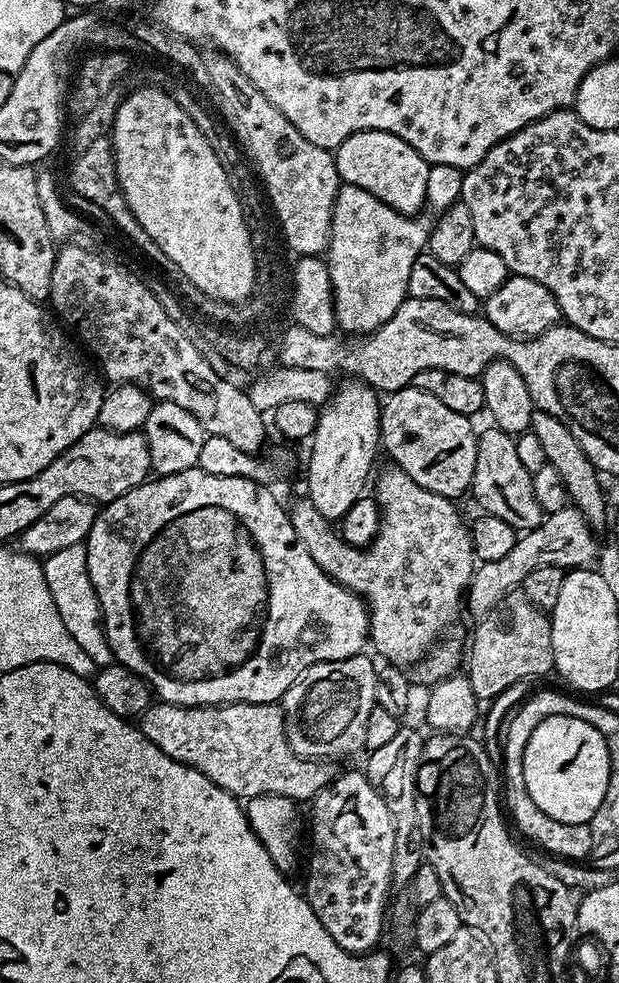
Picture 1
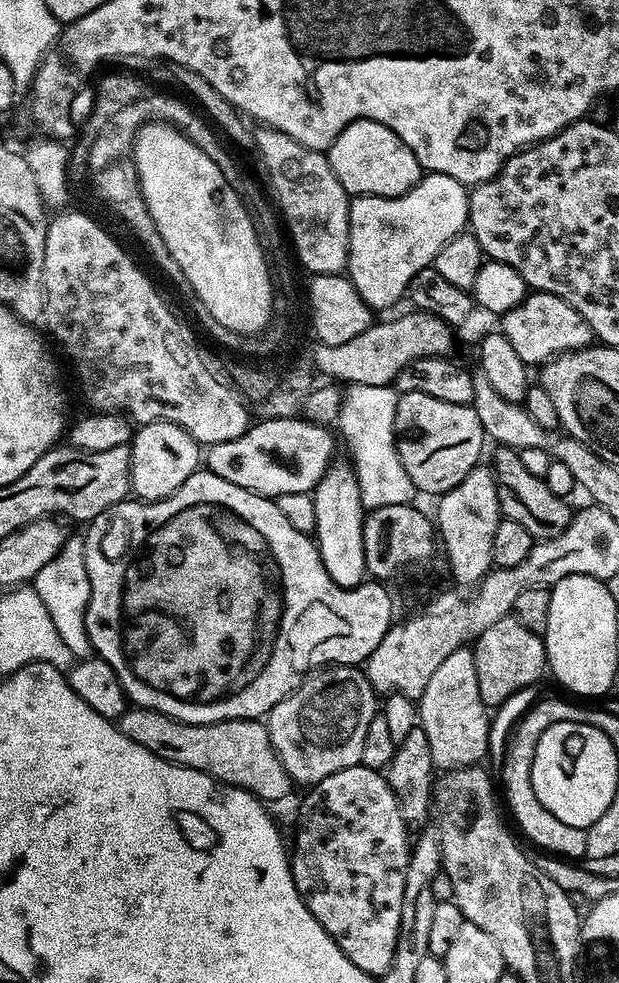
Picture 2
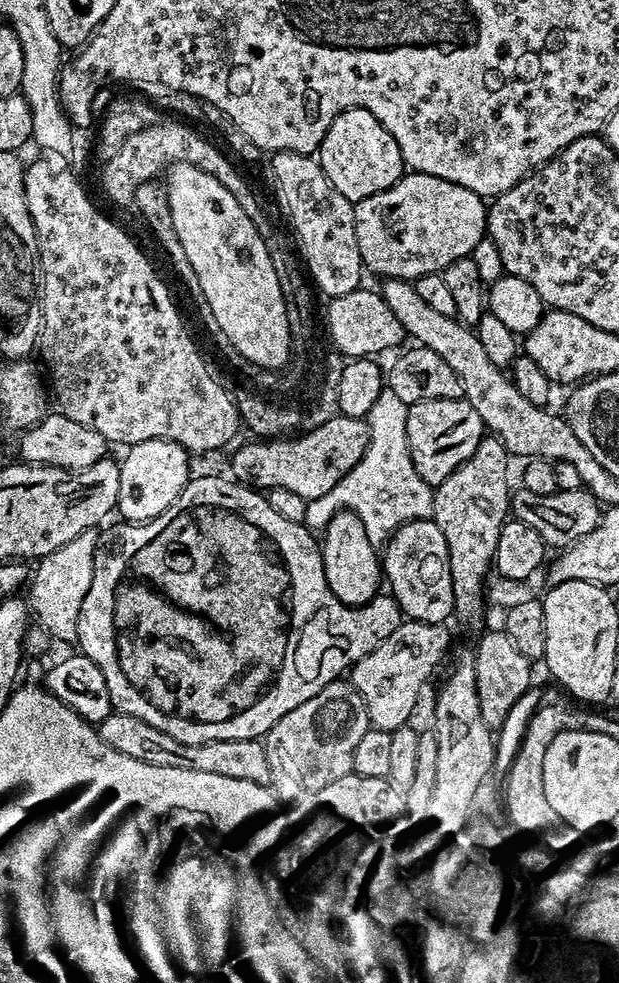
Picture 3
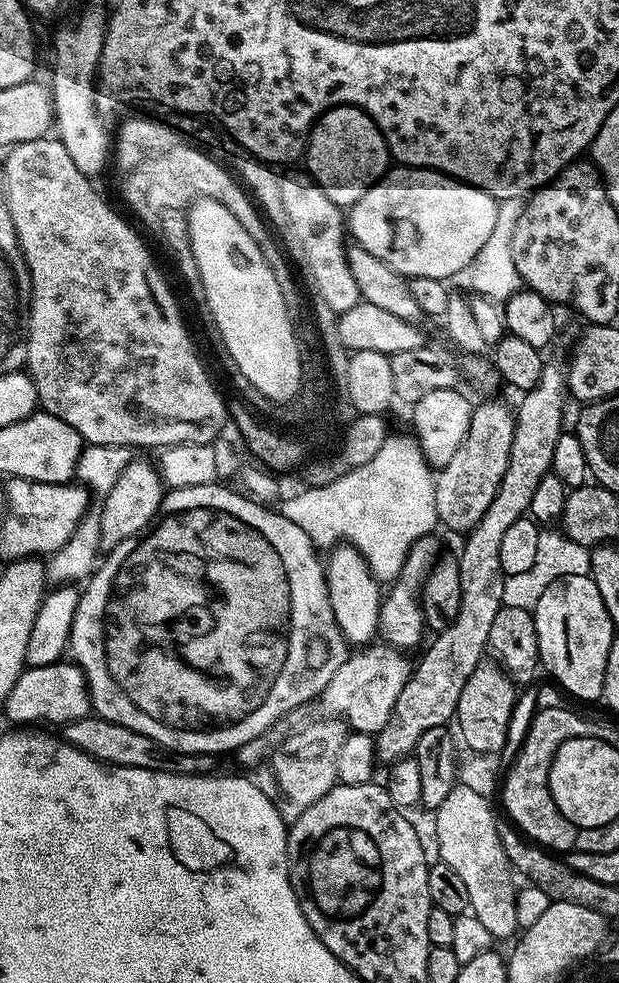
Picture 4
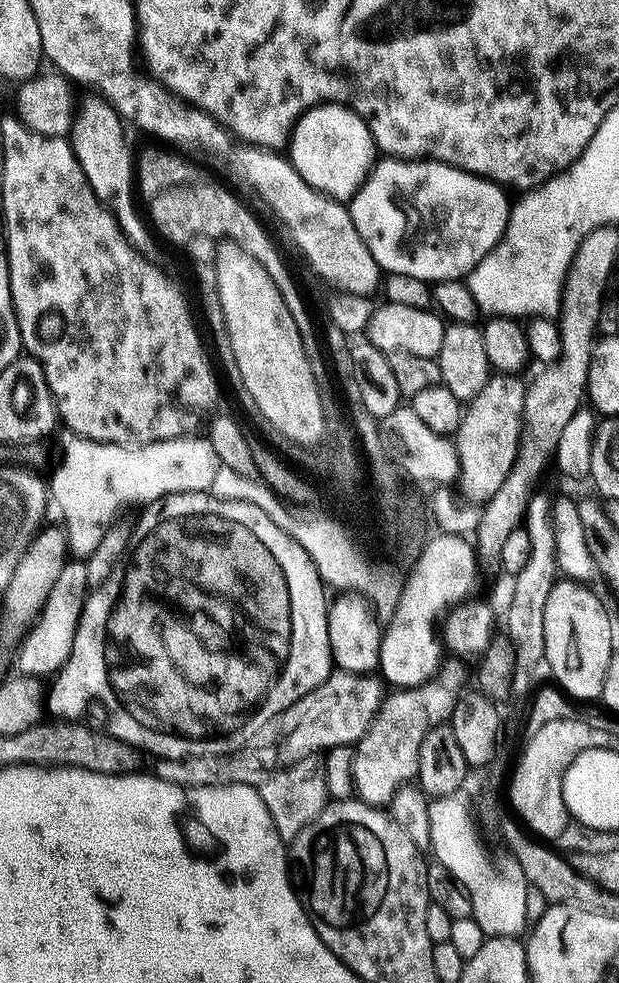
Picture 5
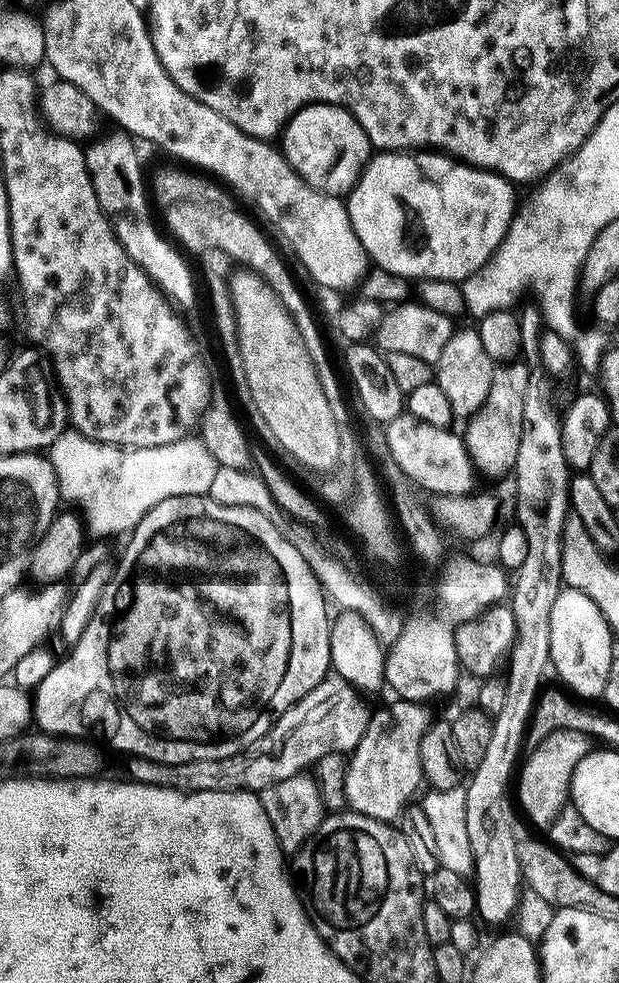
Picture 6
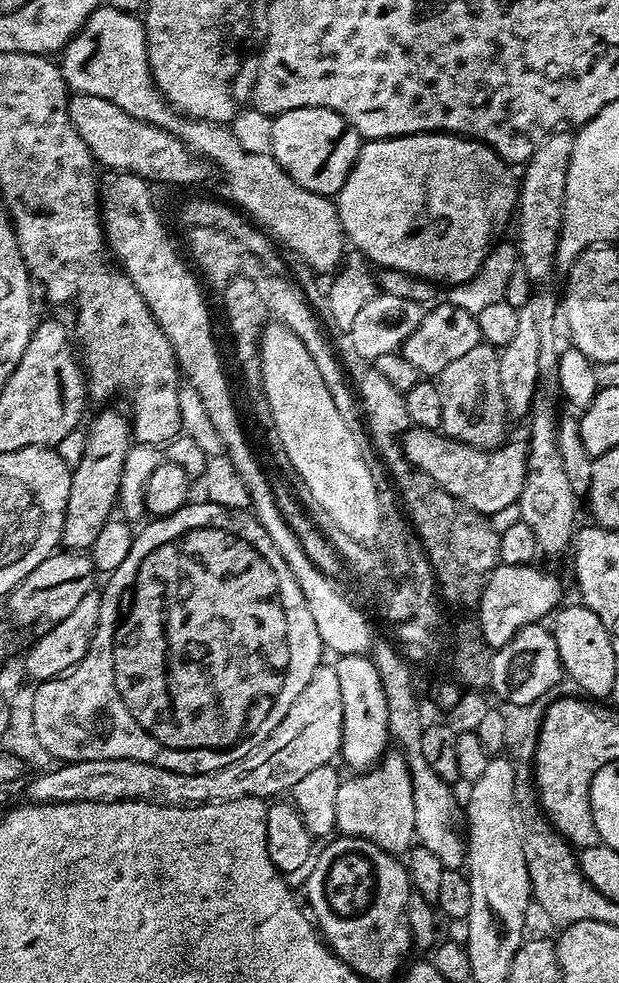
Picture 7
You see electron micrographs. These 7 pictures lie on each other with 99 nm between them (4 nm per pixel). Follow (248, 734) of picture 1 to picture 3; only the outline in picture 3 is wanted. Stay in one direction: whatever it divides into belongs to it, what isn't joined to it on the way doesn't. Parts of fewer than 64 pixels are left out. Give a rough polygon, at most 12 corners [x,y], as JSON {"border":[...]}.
{"border":[[115,710],[106,746],[138,762],[206,770],[267,785],[259,739],[178,738]]}

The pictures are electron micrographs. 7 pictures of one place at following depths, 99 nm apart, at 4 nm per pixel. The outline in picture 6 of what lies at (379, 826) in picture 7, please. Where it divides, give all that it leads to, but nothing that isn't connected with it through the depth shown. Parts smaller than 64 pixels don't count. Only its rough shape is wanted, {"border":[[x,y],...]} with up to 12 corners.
{"border":[[393,699],[388,732],[348,760],[353,812],[396,822],[424,780],[423,703]]}

